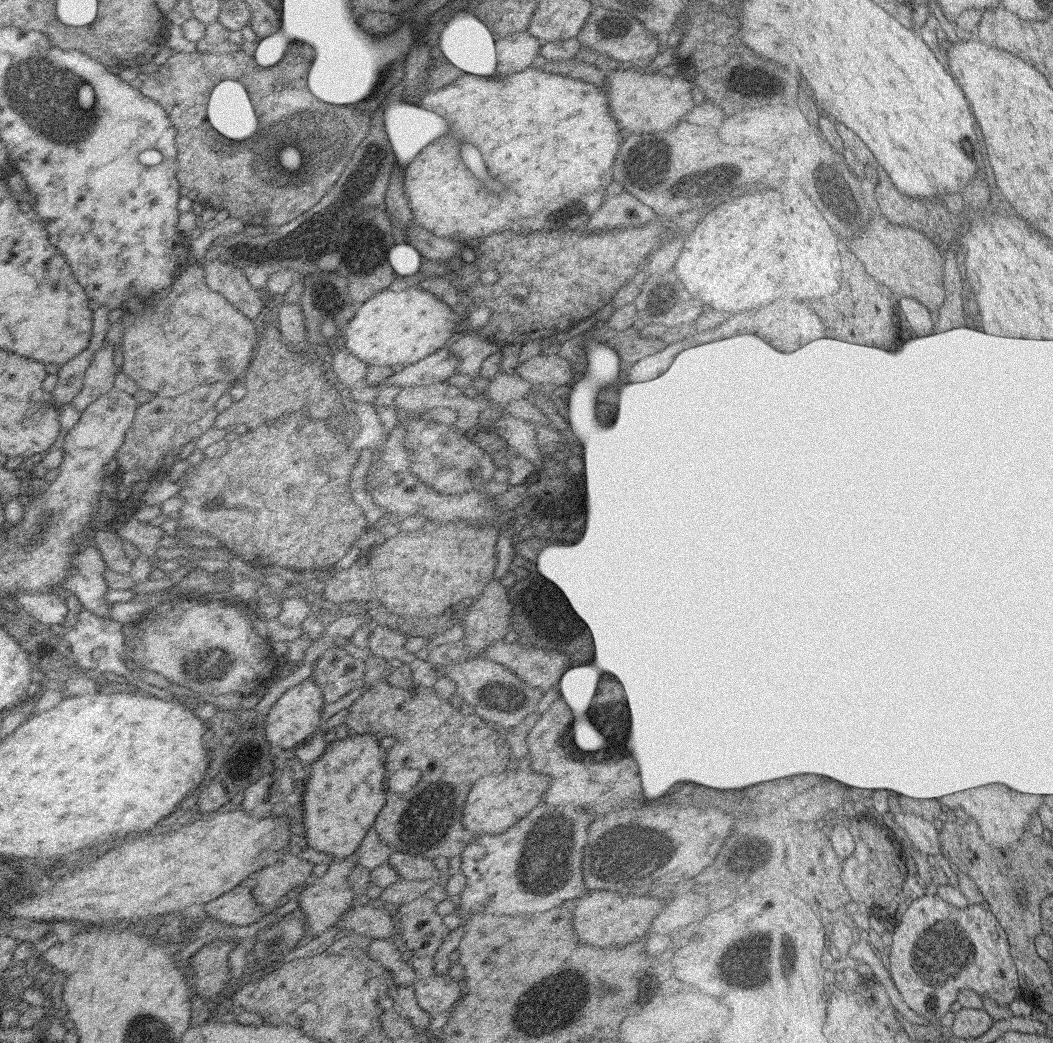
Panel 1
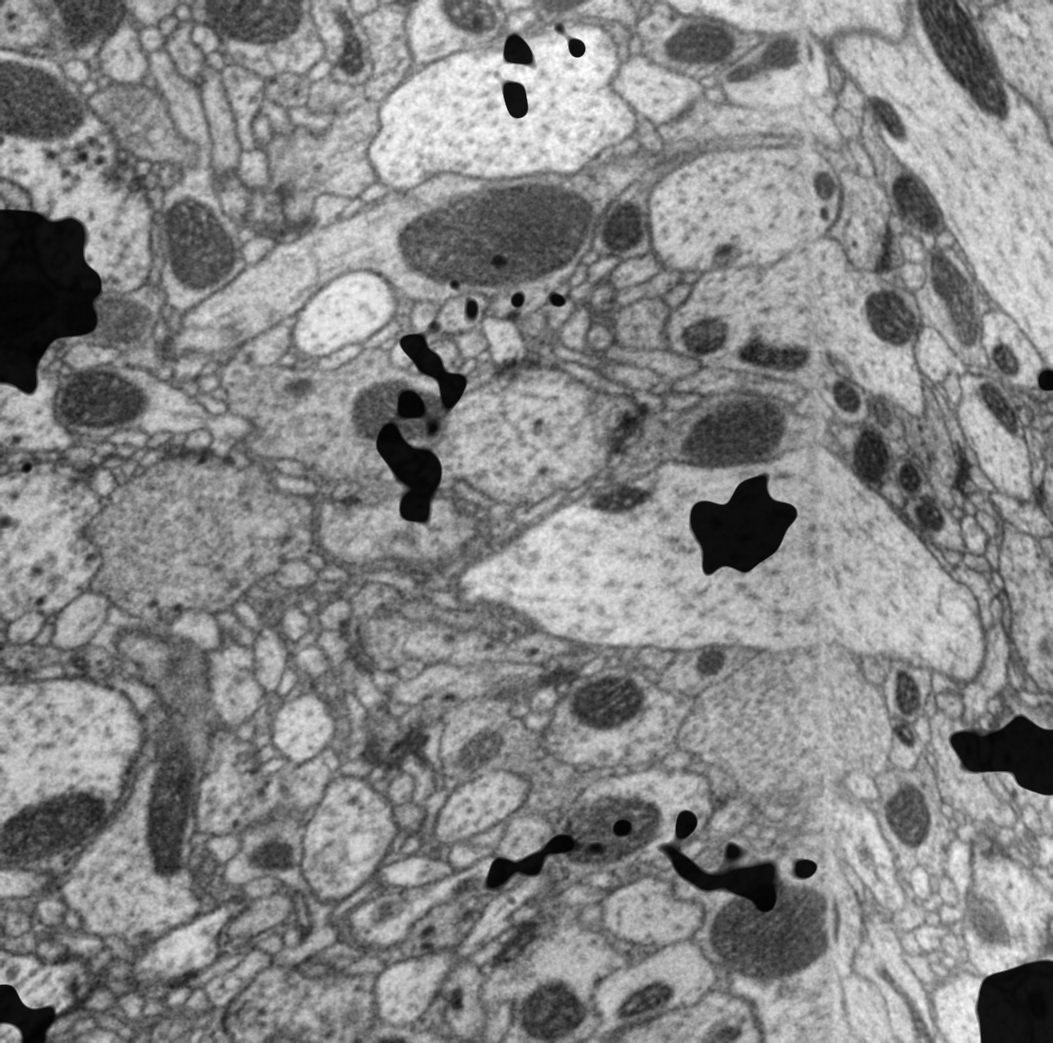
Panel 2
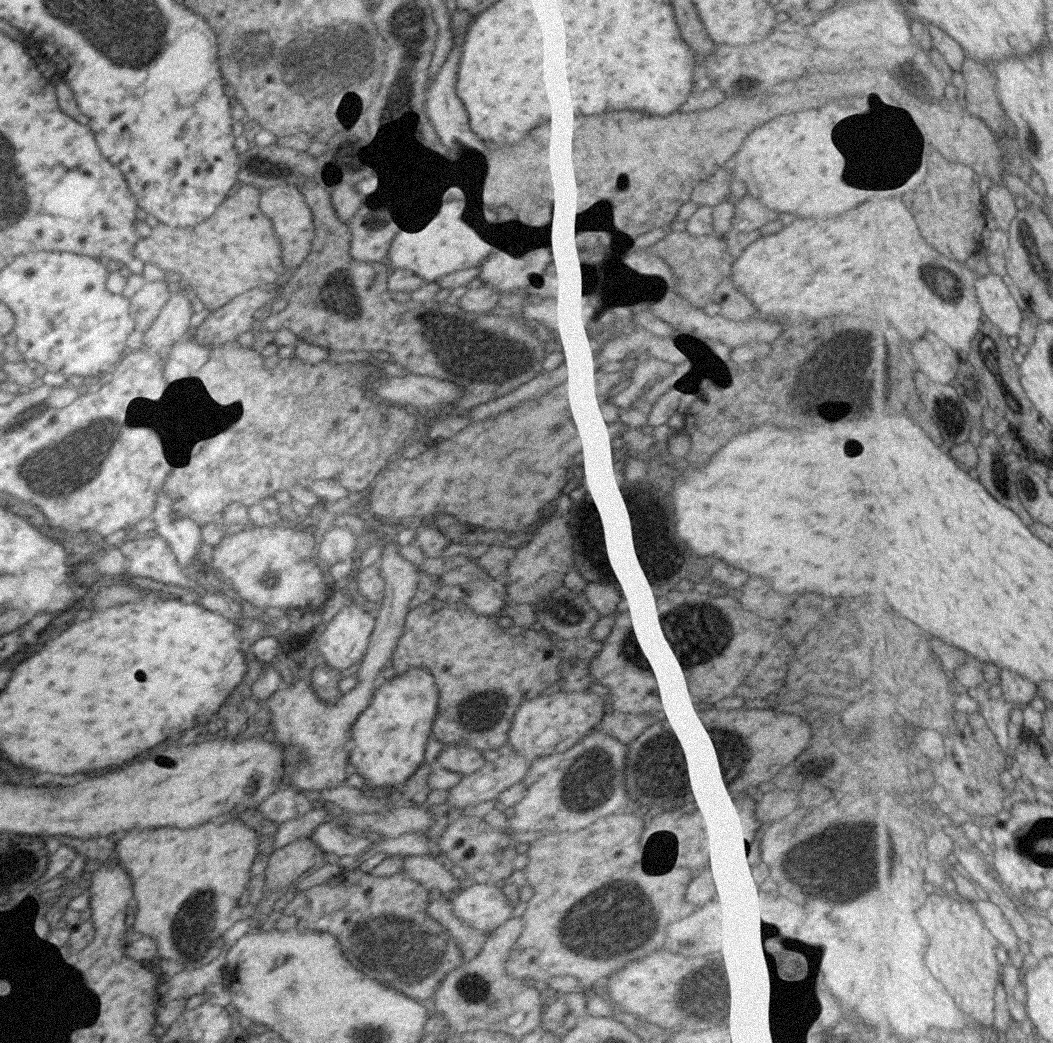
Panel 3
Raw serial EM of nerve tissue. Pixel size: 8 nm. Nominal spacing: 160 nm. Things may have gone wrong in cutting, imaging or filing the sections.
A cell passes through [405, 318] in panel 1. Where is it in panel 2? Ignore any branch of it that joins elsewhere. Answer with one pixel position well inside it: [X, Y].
[349, 310]

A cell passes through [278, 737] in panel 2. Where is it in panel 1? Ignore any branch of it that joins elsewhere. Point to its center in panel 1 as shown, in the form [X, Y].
[296, 713]

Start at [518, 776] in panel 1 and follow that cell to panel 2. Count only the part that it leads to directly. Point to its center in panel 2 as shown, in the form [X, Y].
[491, 799]

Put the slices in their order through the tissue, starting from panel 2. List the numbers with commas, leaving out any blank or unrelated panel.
2, 3, 1

